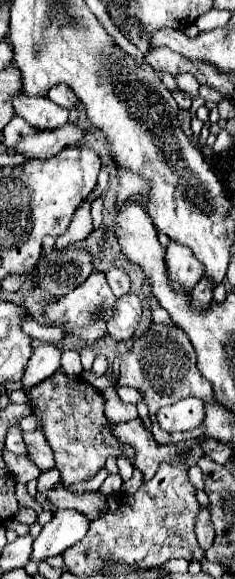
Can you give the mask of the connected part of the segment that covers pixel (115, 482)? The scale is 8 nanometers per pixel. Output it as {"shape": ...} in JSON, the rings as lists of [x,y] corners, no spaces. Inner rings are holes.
{"shape":[[[115,473],[115,475],[109,475],[107,477],[107,481],[103,482],[101,489],[103,489],[105,496],[109,496],[115,492],[120,492],[121,485],[123,485],[123,479],[121,479],[119,473]]]}

